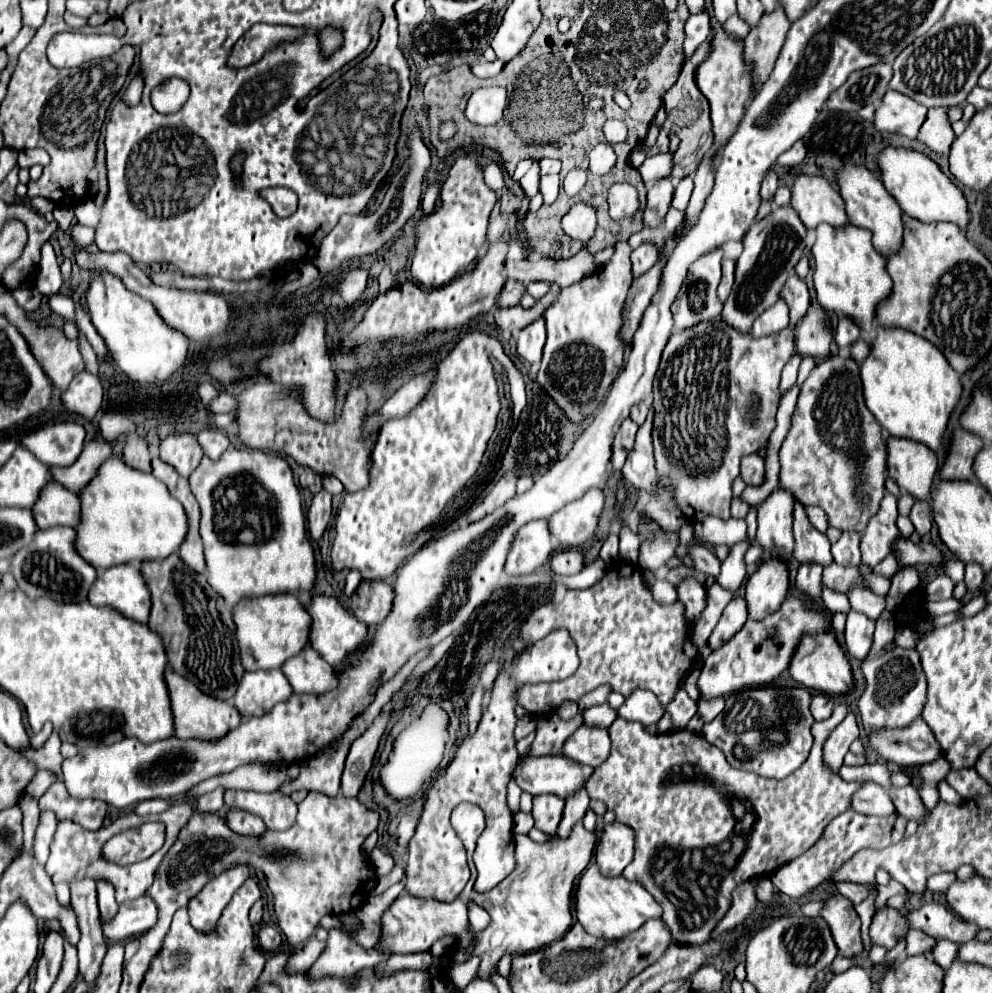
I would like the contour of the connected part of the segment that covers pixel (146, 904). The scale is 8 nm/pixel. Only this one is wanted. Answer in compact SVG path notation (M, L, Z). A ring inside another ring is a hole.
M143 895L133 901L125 901L119 905L119 913L113 923L103 923L103 935L109 941L131 939L157 923L157 905L153 897Z

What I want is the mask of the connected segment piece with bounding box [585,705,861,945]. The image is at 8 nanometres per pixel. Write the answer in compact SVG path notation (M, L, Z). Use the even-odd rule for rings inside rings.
M835 705L833 715L827 721L813 723L813 749L805 765L781 781L733 769L723 751L687 729L651 735L641 723L629 723L621 717L609 725L611 755L593 771L585 789L589 799L603 801L607 809L615 813L619 823L629 825L635 831L635 857L625 867L623 877L641 883L663 907L661 919L669 925L677 945L701 945L709 941L717 921L721 921L721 917L729 911L731 893L739 883L753 877L769 877L781 865L799 857L821 837L825 825L837 817L837 813L849 809L851 795L861 787L861 783L845 783L839 775L825 769L821 759L823 743L845 715L847 707ZM741 803L749 803L751 809L741 817L735 817L733 807ZM665 847L679 853L661 853Z

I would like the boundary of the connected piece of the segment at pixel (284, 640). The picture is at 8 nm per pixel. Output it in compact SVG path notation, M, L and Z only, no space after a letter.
M295 593L243 599L233 611L233 621L237 625L241 663L247 671L279 669L287 659L297 655L309 641L311 617Z

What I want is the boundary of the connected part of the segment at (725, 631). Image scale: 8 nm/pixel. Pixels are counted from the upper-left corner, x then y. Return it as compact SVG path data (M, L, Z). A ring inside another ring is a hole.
M735 597L733 601L729 601L729 605L723 609L721 621L717 623L717 627L713 629L711 637L709 637L709 647L711 649L719 649L725 641L729 641L747 621L747 607L745 607L745 599L743 597Z

